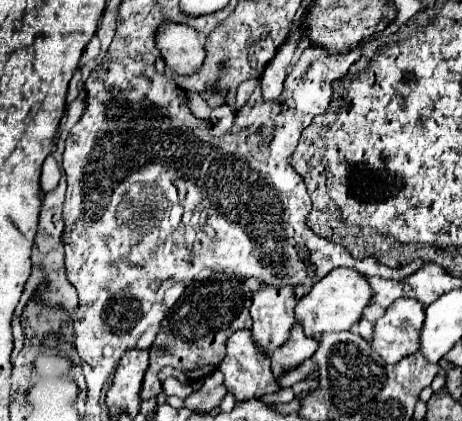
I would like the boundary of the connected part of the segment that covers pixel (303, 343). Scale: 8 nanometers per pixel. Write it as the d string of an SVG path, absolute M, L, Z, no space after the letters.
M294 324L286 344L278 346L270 357L274 378L280 378L280 376L292 372L294 368L298 368L304 360L308 360L312 356L312 352L316 352L316 348L318 348L318 342L314 338L304 336L300 324Z

